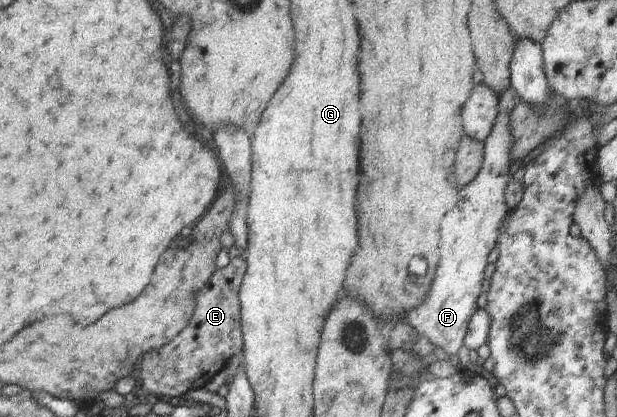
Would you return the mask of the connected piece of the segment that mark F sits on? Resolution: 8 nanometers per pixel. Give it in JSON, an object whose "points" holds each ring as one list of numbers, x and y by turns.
{"points":[[511,86,498,96,497,118,491,134,484,140,484,159,477,176,467,186,459,189,459,202,441,220,441,240,439,240,439,266,431,282,431,290,423,304,405,312,402,321,410,323,419,337,425,337,437,346,442,357,455,356,468,331,471,315,477,310,477,298,483,286,487,256,496,247,499,226,503,217,509,213,505,203,505,188,513,174,509,172,512,164,511,148,513,136,509,128,509,116,517,106,518,95]]}

